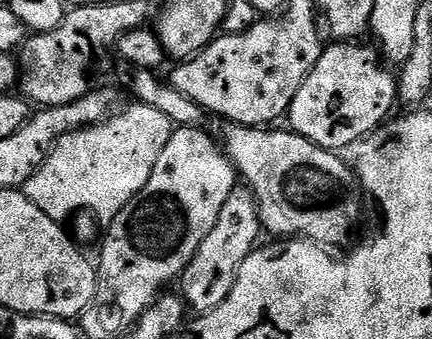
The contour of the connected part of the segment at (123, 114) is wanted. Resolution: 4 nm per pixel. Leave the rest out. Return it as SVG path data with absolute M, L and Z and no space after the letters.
M135 102L129 105L129 108L121 107L100 124L79 128L77 132L61 136L48 155L47 162L25 182L22 191L26 198L55 221L64 222L67 216L72 218L85 210L95 216L97 221L112 221L124 209L126 202L134 199L142 186L150 182L150 174L154 174L154 166L162 150L166 150L166 142L170 142L174 131L172 120L166 118L162 110L154 110L154 106Z

